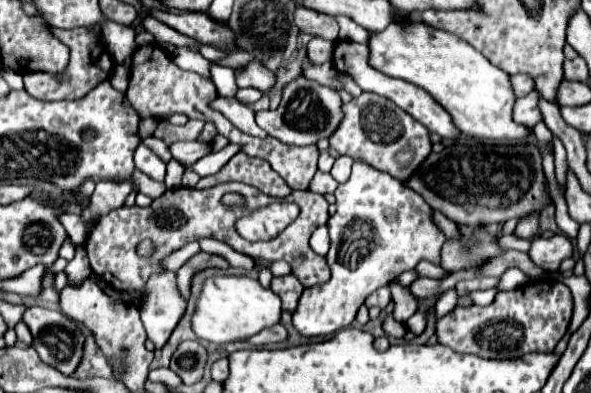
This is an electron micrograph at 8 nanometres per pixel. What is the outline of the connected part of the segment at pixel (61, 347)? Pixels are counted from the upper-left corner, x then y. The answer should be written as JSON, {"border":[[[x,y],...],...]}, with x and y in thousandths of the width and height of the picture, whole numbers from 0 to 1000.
{"border":[[[49,784],[39,819],[49,830],[49,840],[56,850],[56,885],[63,891],[69,916],[76,926],[86,926],[90,936],[96,936],[110,957],[120,957],[140,911],[140,875],[144,875],[140,835],[130,835],[103,794],[80,789],[80,784]]]}

